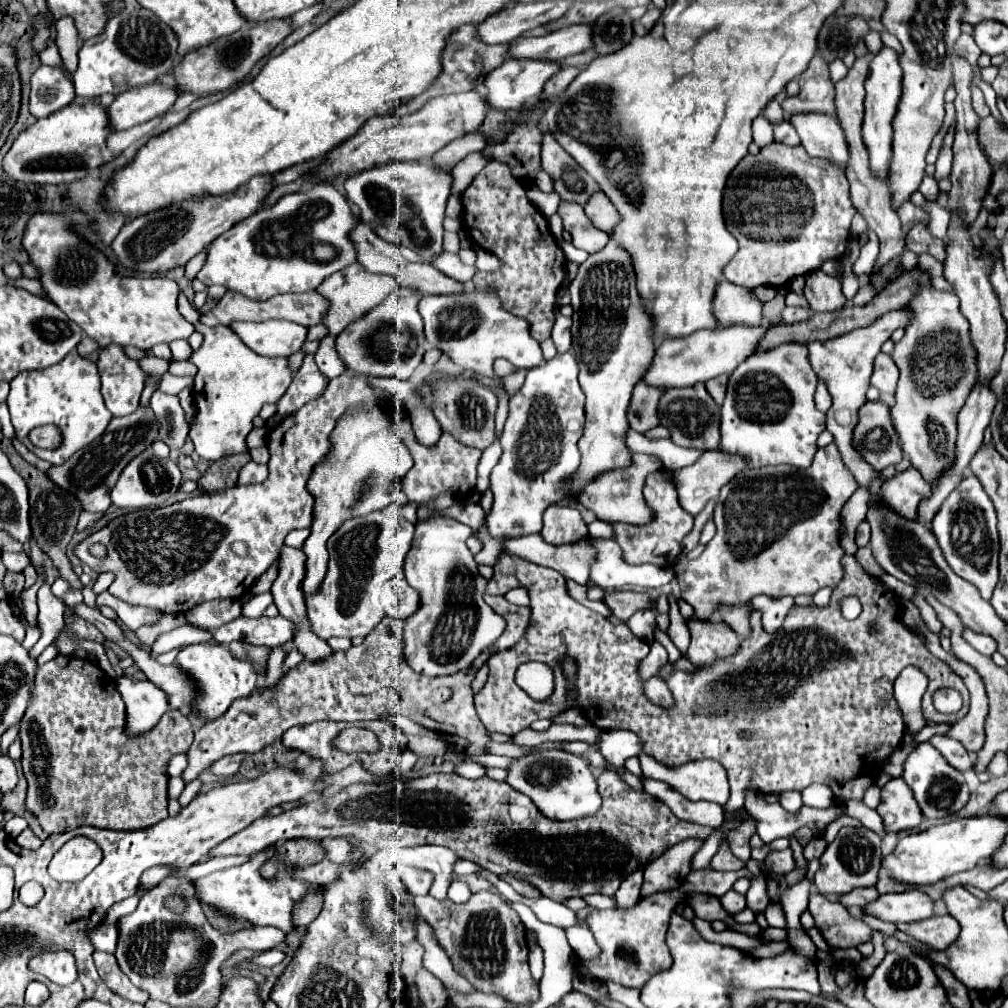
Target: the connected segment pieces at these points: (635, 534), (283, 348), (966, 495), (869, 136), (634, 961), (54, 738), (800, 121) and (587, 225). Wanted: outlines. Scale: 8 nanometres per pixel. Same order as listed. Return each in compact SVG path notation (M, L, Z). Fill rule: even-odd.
M656 471L656 473L650 473L646 477L646 487L644 487L644 497L646 497L646 503L654 509L656 517L652 523L648 525L614 525L614 531L616 531L616 537L614 541L622 547L624 551L624 561L632 563L632 565L640 565L640 563L654 563L654 565L660 565L660 567L668 567L668 565L674 565L672 561L676 561L678 557L678 551L680 551L680 543L682 539L690 533L692 525L694 525L694 517L688 515L680 503L678 503L678 497L676 497L676 489L670 481L670 475L668 473L662 473L662 471Z
M264 321L264 323L232 323L232 331L260 355L290 357L300 351L308 329L288 321Z
M974 475L962 479L962 483L948 495L940 511L932 519L932 531L938 545L956 575L974 583L984 599L992 597L998 583L998 531L996 531L996 511L990 497L984 493L980 481Z
M882 47L870 61L870 73L866 79L866 99L864 99L866 115L864 115L864 127L862 127L864 143L870 153L870 167L874 175L882 179L888 177L888 165L892 157L892 117L896 113L896 105L902 93L900 81L902 81L902 69L898 65L898 53L894 49Z
M700 869L690 871L684 885L670 893L654 893L652 897L640 897L632 909L604 909L604 911L592 911L584 925L594 933L594 939L598 947L602 949L600 957L596 961L580 961L582 967L600 981L614 981L624 987L636 987L642 989L650 977L654 977L660 971L670 969L672 955L668 953L666 945L666 931L668 931L668 919L670 911L686 899L690 891L698 893L710 893L716 897L722 897L726 891L732 889L734 881L740 877L750 877L748 869L740 871L714 871L714 869Z
M58 655L38 669L30 705L20 721L18 737L22 741L22 767L28 779L26 807L38 817L48 833L62 833L82 825L120 831L150 827L168 817L166 765L170 757L188 753L192 735L192 721L178 709L168 709L152 731L132 741L132 737L124 733L124 701L120 693L116 693L116 681L88 659Z
M804 113L792 115L790 121L808 155L832 161L834 165L844 165L844 169L848 167L848 143L844 141L844 129L840 129L840 123L834 117Z
M560 201L558 215L562 217L564 229L572 235L572 243L578 249L594 253L610 241L610 235L596 229L580 205L572 205L572 201Z

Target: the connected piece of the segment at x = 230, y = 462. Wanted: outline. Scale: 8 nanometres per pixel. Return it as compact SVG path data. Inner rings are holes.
M248 453L224 457L220 461L214 461L208 471L198 479L198 489L202 493L220 493L224 489L230 489L238 485L236 477L240 473L240 467L250 461Z

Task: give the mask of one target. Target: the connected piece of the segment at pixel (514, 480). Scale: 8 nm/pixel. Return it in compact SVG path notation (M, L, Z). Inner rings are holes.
M572 351L556 355L544 365L530 369L524 385L508 399L508 419L504 425L504 433L500 437L504 453L490 473L490 489L494 493L494 503L486 517L490 535L522 537L542 531L542 513L546 511L548 505L562 501L562 497L568 493L564 479L572 475L580 465L580 453L576 443L582 435L582 427L584 427L584 393L578 385L578 365Z

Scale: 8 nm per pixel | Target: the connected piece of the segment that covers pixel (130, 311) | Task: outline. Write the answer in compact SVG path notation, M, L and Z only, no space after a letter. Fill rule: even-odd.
M36 213L32 221L28 221L22 243L32 263L42 271L40 281L50 301L78 323L100 347L116 343L150 351L158 343L188 339L194 333L194 325L178 311L176 299L180 287L176 281L166 277L136 279L116 275L114 265L98 249L80 243L80 237L68 229L66 215Z

